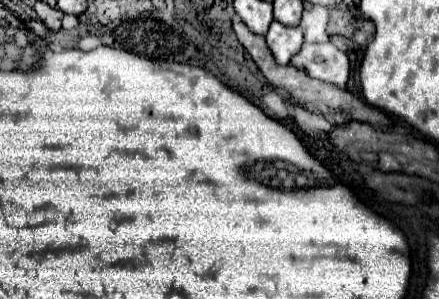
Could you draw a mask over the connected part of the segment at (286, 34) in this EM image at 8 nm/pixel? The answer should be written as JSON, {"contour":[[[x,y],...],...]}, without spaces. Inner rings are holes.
{"contour":[[[274,20],[266,34],[266,42],[272,48],[276,62],[286,66],[286,64],[290,64],[290,58],[296,52],[300,52],[300,48],[302,48],[302,28],[300,26],[290,28],[290,26],[284,26]]]}

